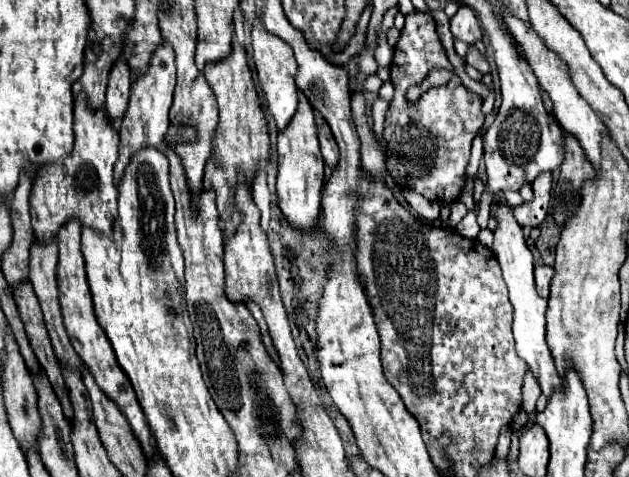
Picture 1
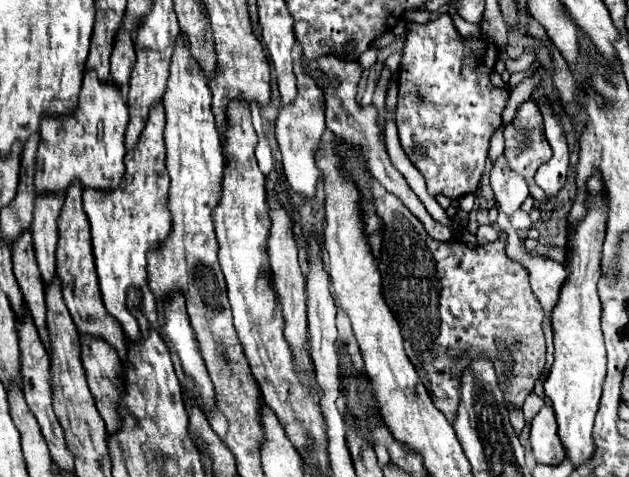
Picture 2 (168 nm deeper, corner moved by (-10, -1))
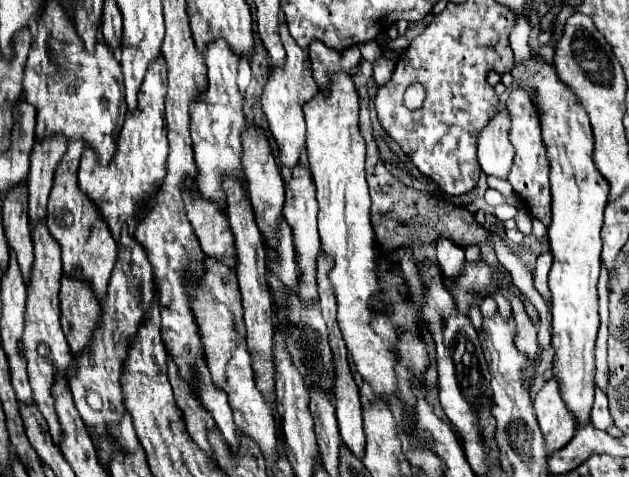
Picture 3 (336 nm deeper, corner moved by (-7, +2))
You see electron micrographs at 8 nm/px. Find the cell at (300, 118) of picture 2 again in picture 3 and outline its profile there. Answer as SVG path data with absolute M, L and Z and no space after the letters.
M284 19L280 23L280 37L282 37L282 43L284 43L284 49L286 49L286 63L282 67L272 67L270 69L268 83L264 85L264 93L262 93L262 111L264 111L264 115L270 123L270 131L272 131L274 139L278 141L280 161L284 163L284 167L292 169L294 165L298 165L298 161L302 157L302 147L304 147L306 127L304 127L302 105L316 97L318 85L312 77L306 49L300 49L294 43L294 39L288 33L288 25L286 25Z

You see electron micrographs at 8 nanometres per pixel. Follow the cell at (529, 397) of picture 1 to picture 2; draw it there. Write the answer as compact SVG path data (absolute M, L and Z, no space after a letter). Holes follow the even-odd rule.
M497 202L495 203L495 208L498 211L497 223L501 230L507 233L507 238L505 238L505 252L507 252L507 256L509 256L511 260L523 264L523 268L527 268L529 278L531 278L531 288L533 288L537 300L539 300L541 306L543 306L543 332L546 340L546 364L539 379L545 379L554 361L553 330L550 318L551 311L553 310L553 306L557 304L557 300L559 300L559 292L561 292L561 286L563 286L563 282L565 282L565 278L567 278L567 272L565 272L565 266L563 266L563 264L555 262L555 260L549 260L549 258L543 258L543 256L533 256L533 254L527 252L524 249L523 241L520 239L519 235L517 235L517 230L511 226L509 218L499 208ZM515 245L520 245L520 247L515 247Z

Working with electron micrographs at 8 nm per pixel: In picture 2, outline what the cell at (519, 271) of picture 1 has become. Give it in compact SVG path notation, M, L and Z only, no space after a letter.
M499 158L491 170L491 186L493 186L499 208L507 216L517 212L521 208L521 204L525 202L525 198L529 196L525 180L519 174L511 172L505 158Z

